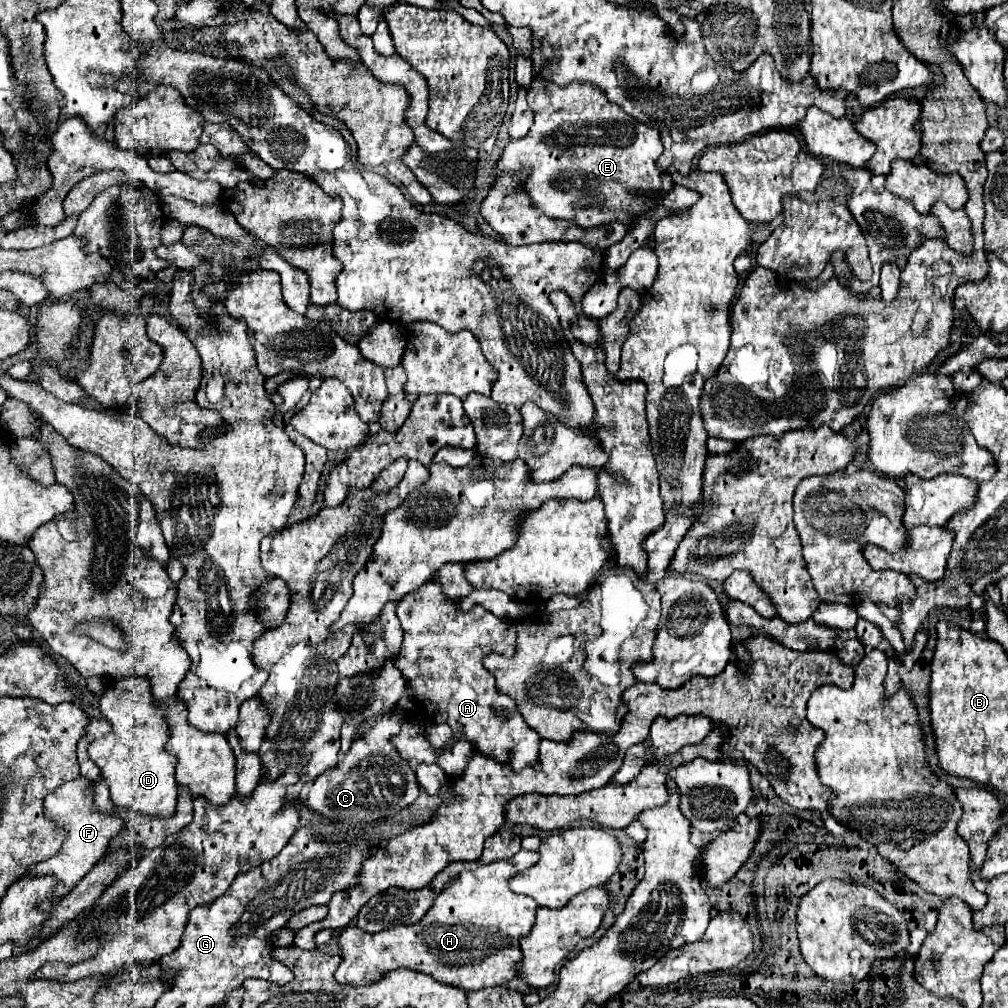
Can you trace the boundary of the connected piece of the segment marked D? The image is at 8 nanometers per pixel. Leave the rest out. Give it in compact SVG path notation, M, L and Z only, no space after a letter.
M124 678L110 686L100 698L100 710L112 724L112 732L90 744L88 754L100 768L100 778L110 788L116 806L132 808L140 814L168 818L176 810L176 756L166 752L170 724L164 710L152 696L148 678Z

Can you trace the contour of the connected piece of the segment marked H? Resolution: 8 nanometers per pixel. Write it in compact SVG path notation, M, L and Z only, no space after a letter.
M520 850L512 862L494 862L480 866L476 870L468 870L460 878L456 878L434 902L434 906L428 910L426 918L414 926L392 926L390 930L382 930L382 934L366 934L358 926L348 926L340 934L340 950L344 956L344 962L336 970L336 980L342 984L370 984L382 978L382 974L396 970L396 968L410 968L424 974L434 976L442 984L450 984L462 990L484 990L492 986L504 986L510 980L518 978L518 966L522 962L522 950L520 950L520 938L526 936L536 918L538 904L528 898L514 894L508 888L508 880L534 864L538 864L538 850Z

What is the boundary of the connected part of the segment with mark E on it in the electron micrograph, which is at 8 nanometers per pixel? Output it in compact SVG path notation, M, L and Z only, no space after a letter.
M536 78L526 98L534 110L534 126L528 136L506 146L498 170L528 166L532 176L524 186L544 214L574 220L582 228L612 220L628 224L634 216L658 208L656 196L650 194L666 194L674 188L670 174L656 166L662 154L660 132L628 116L596 86L572 82L560 88Z

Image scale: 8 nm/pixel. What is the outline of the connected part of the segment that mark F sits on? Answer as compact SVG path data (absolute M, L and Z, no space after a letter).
M78 776L76 780L70 780L62 786L58 786L52 794L46 796L44 802L44 812L50 820L58 822L60 826L64 826L64 830L68 832L62 848L48 860L32 866L28 870L28 874L32 876L44 876L48 872L52 872L58 878L58 886L54 890L54 898L62 898L66 896L78 880L84 878L84 874L106 854L110 842L126 830L126 820L118 818L118 816L110 816L110 814L100 814L94 806L94 784L96 782L88 782L84 776Z

